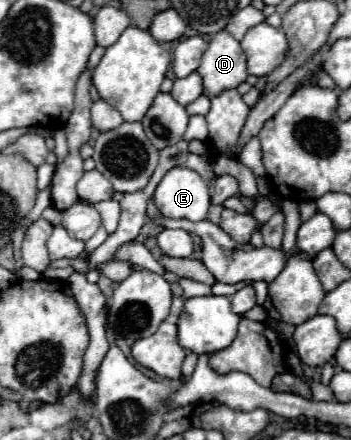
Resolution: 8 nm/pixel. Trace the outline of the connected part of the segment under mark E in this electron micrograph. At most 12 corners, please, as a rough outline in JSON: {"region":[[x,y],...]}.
{"region":[[187,167],[171,169],[153,193],[163,217],[209,215],[207,183]]}

